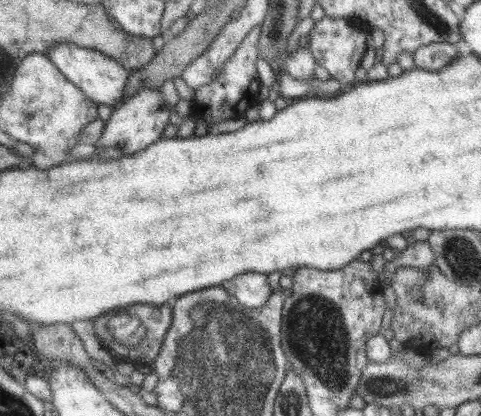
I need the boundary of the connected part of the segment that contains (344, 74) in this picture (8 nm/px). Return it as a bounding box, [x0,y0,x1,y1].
[307,16,368,87]

